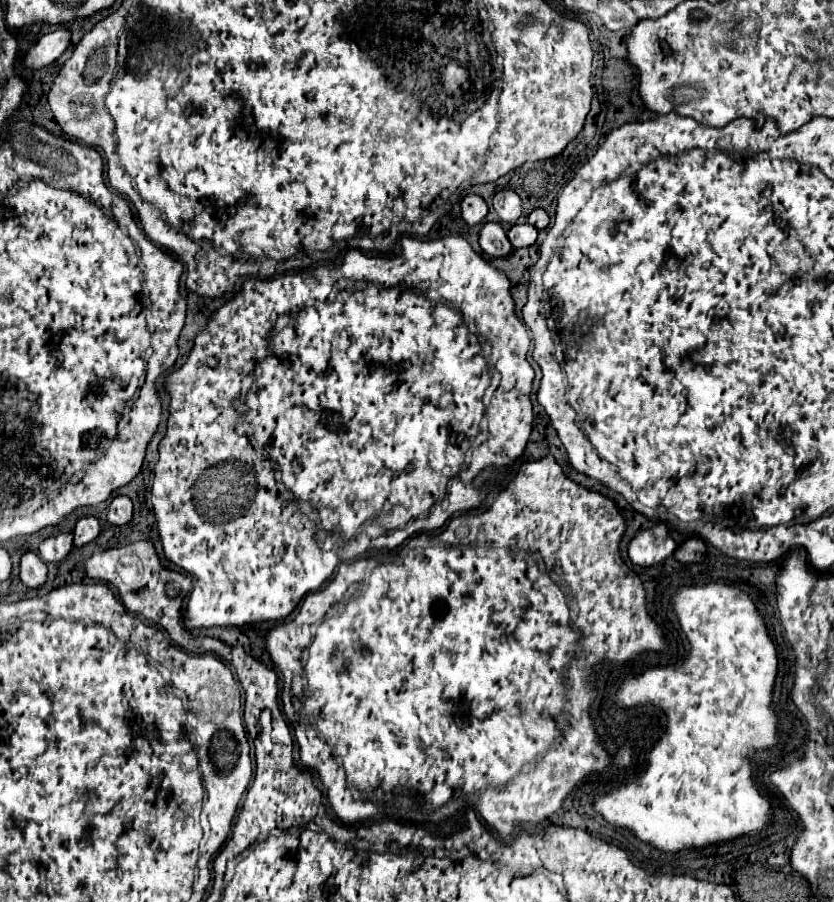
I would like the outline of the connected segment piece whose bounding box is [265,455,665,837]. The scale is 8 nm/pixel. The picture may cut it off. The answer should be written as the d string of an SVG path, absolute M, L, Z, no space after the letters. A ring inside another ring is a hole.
M547 455L547 457L539 459L539 461L527 461L527 463L523 463L521 469L519 469L519 473L513 477L513 481L507 485L507 489L501 491L501 493L497 495L497 499L493 501L493 505L491 505L489 509L485 509L485 511L481 511L481 513L477 513L477 515L461 515L459 519L461 519L461 521L459 521L461 525L455 521L455 523L453 523L453 533L465 533L465 531L467 531L467 533L473 533L475 541L479 541L479 543L489 543L489 545L497 545L497 547L507 547L507 549L511 549L511 553L519 553L519 551L523 551L523 553L527 553L527 551L537 551L537 553L541 555L541 561L543 561L543 565L545 565L545 571L547 571L553 579L537 567L535 557L529 557L529 555L519 555L519 557L517 557L517 555L511 555L507 549L495 549L495 547L445 545L445 543L451 543L451 535L443 535L443 543L439 543L439 545L429 545L429 547L417 547L417 549L409 551L405 557L395 557L395 563L383 563L383 558L388 556L388 554L369 556L351 563L341 563L334 580L330 582L327 588L320 590L319 592L311 592L305 596L302 602L303 604L300 607L301 613L299 613L293 621L289 621L287 627L279 625L279 627L271 629L271 631L267 633L267 637L265 637L265 639L267 639L267 649L269 649L269 653L271 653L271 659L273 659L273 663L277 665L277 669L281 671L281 675L283 675L283 685L285 685L285 687L283 687L283 713L285 713L285 717L289 719L289 723L291 723L291 727L293 727L293 735L295 735L295 739L297 739L297 743L299 743L299 749L301 749L301 761L303 761L303 765L305 765L307 769L313 769L313 771L319 773L321 783L323 783L325 789L327 789L329 803L331 803L335 815L339 817L345 825L354 825L361 821L361 819L373 819L373 817L377 817L377 815L387 815L387 813L391 813L391 815L405 813L405 817L409 817L409 819L419 819L419 821L433 821L433 823L439 823L439 821L447 819L449 815L445 815L445 817L431 815L433 811L437 811L441 805L445 805L449 799L453 799L453 797L457 797L457 795L461 795L461 793L481 791L483 795L477 797L477 801L479 801L479 803L477 803L477 805L479 805L479 813L483 815L483 819L485 819L493 829L499 831L501 837L509 837L509 835L513 833L515 825L519 825L519 823L523 823L523 821L539 823L539 821L547 819L549 815L553 815L555 811L559 811L559 805L563 805L563 799L567 797L567 793L569 793L577 783L581 783L583 777L587 777L589 773L593 773L593 771L601 771L601 769L609 767L611 763L615 763L615 765L619 765L619 767L627 767L627 765L631 765L631 747L623 747L615 757L609 757L607 751L601 747L601 743L599 743L597 737L595 737L592 720L591 723L589 723L589 721L579 723L579 719L577 719L577 721L573 719L573 711L577 711L577 709L573 709L573 699L571 699L571 697L573 697L573 691L569 689L569 685L573 685L573 681L587 681L587 685L589 685L589 695L598 694L598 691L594 686L594 677L597 673L596 666L598 664L622 664L631 660L631 657L637 657L637 655L645 653L645 651L663 651L663 649L665 649L665 641L663 641L661 629L659 629L659 625L649 617L649 613L647 613L647 609L645 609L645 591L643 591L643 583L641 583L641 579L639 579L639 577L637 577L637 575L635 575L635 573L633 573L633 571L621 561L621 557L619 557L619 545L617 545L617 541L621 541L619 527L621 527L621 525L625 527L625 523L623 523L623 517L619 515L615 503L609 501L607 497L603 497L603 495L599 495L599 493L595 493L595 491L587 491L587 489L579 487L577 483L573 483L571 479L567 479L567 477L563 475L561 467L555 463L555 459L553 459L551 455ZM317 623L321 623L321 625L317 627L317 635L315 635L315 639L313 639L311 625L317 625ZM301 669L305 669L305 679L307 679L307 687L305 687L305 693L303 693L303 697L301 697L301 713L303 713L303 715L311 715L311 719L301 719L299 711L293 711L293 703L297 703L297 699L295 699L295 695L291 693L291 681L293 681L295 675L301 675Z

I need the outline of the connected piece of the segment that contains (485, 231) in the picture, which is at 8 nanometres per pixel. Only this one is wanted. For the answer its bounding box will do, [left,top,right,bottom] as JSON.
[479,221,513,257]

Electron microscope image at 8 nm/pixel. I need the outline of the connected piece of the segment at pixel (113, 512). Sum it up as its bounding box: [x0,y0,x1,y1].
[107,495,133,527]

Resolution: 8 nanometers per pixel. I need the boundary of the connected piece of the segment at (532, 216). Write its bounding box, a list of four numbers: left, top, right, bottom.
[529,209,549,229]

